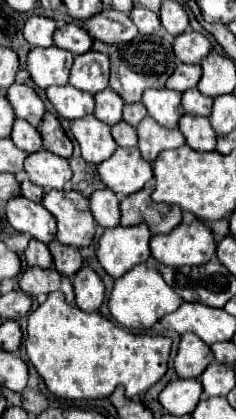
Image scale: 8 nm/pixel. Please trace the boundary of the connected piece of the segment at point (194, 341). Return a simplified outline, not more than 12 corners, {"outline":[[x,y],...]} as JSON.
{"outline":[[191,332],[175,356],[179,378],[197,378],[211,362],[211,348]]}

